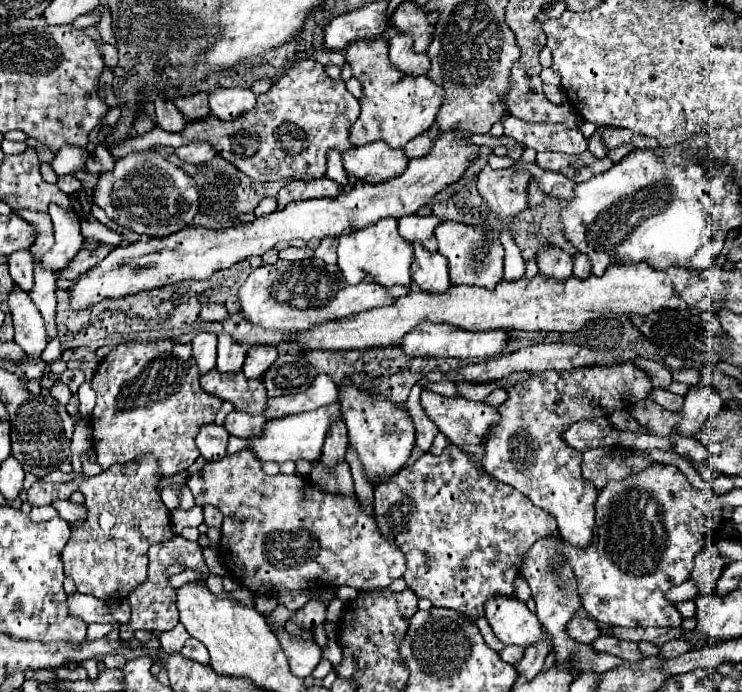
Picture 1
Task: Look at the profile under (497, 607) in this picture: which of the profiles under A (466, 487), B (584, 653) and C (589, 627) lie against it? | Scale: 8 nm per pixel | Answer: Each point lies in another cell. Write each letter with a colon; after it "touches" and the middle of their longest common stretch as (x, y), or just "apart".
A: touches (494, 596)
B: touches (539, 622)
C: apart

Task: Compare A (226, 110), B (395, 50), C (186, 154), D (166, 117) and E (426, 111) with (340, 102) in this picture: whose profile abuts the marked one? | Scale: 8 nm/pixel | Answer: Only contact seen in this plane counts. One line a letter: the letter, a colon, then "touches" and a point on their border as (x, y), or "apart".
A: touches (237, 117)
B: apart
C: touches (199, 141)
D: touches (171, 131)
E: touches (354, 121)

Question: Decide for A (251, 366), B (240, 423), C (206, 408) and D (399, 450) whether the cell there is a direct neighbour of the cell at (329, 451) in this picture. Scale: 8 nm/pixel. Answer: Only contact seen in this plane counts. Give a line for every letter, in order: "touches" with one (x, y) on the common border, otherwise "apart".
A: apart
B: apart
C: apart
D: touches (346, 429)

